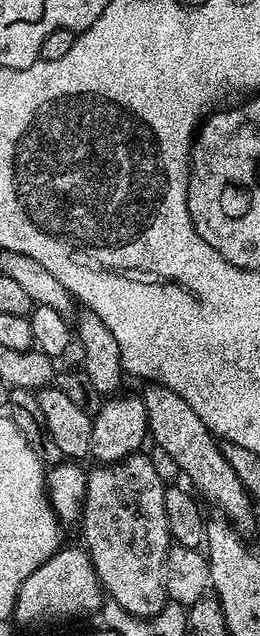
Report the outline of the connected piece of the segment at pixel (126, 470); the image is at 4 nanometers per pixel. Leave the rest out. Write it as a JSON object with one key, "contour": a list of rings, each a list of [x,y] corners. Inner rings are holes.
{"contour":[[[137,453],[126,457],[121,463],[105,463],[93,468],[93,471],[87,472],[88,488],[84,498],[84,514],[78,520],[78,527],[84,530],[83,546],[92,558],[101,588],[107,593],[111,602],[140,619],[152,619],[164,608],[166,602],[164,566],[168,548],[173,546],[172,534],[168,532],[164,504],[166,484],[158,477],[148,453]]]}

